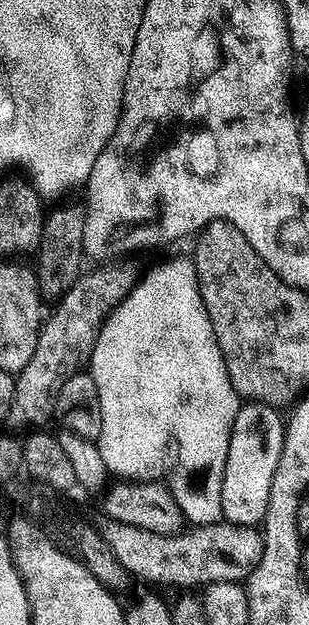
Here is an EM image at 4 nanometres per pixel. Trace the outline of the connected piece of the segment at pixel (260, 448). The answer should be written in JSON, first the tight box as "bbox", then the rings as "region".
{"bbox":[221,402,285,525],"region":[[[263,402],[242,403],[234,418],[222,478],[221,506],[223,520],[237,525],[260,525],[268,509],[269,488],[284,444],[285,422],[280,411]]]}

